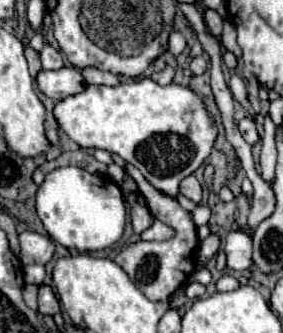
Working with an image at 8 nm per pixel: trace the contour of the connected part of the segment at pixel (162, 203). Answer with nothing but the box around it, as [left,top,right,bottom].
[115,164,199,300]

